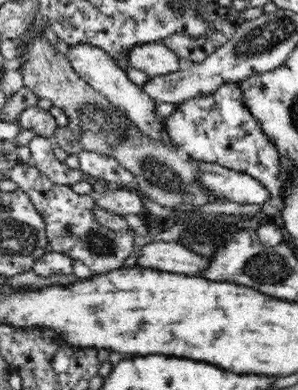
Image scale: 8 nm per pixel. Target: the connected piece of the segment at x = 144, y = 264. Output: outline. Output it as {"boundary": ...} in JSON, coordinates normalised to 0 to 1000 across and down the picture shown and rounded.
{"boundary":[[[597,618],[497,621],[473,631],[463,654],[460,679],[470,687],[510,687],[537,697],[664,705],[705,679],[705,662],[624,636]]]}

